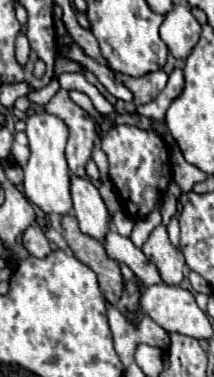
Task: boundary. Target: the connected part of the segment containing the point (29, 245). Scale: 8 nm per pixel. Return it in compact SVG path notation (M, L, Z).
M37 225L27 227L27 231L23 233L23 247L33 255L33 257L45 257L51 253L49 241L43 235L43 231Z

